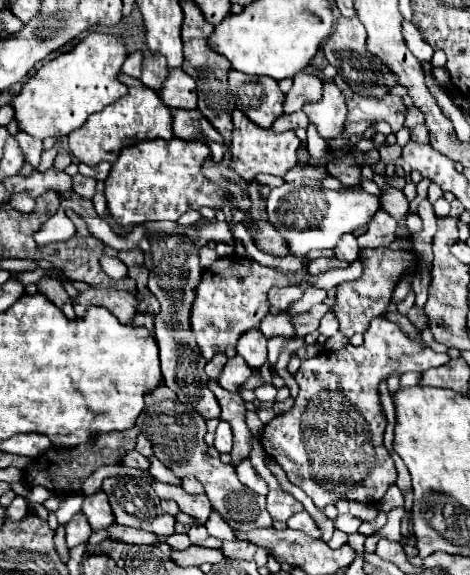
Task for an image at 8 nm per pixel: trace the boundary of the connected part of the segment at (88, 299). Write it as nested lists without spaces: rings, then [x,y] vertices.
[[[88,289],[78,293],[74,299],[76,317],[84,317],[90,305],[100,305],[110,309],[122,323],[130,323],[138,313],[138,299],[128,291],[106,291],[106,289]]]

